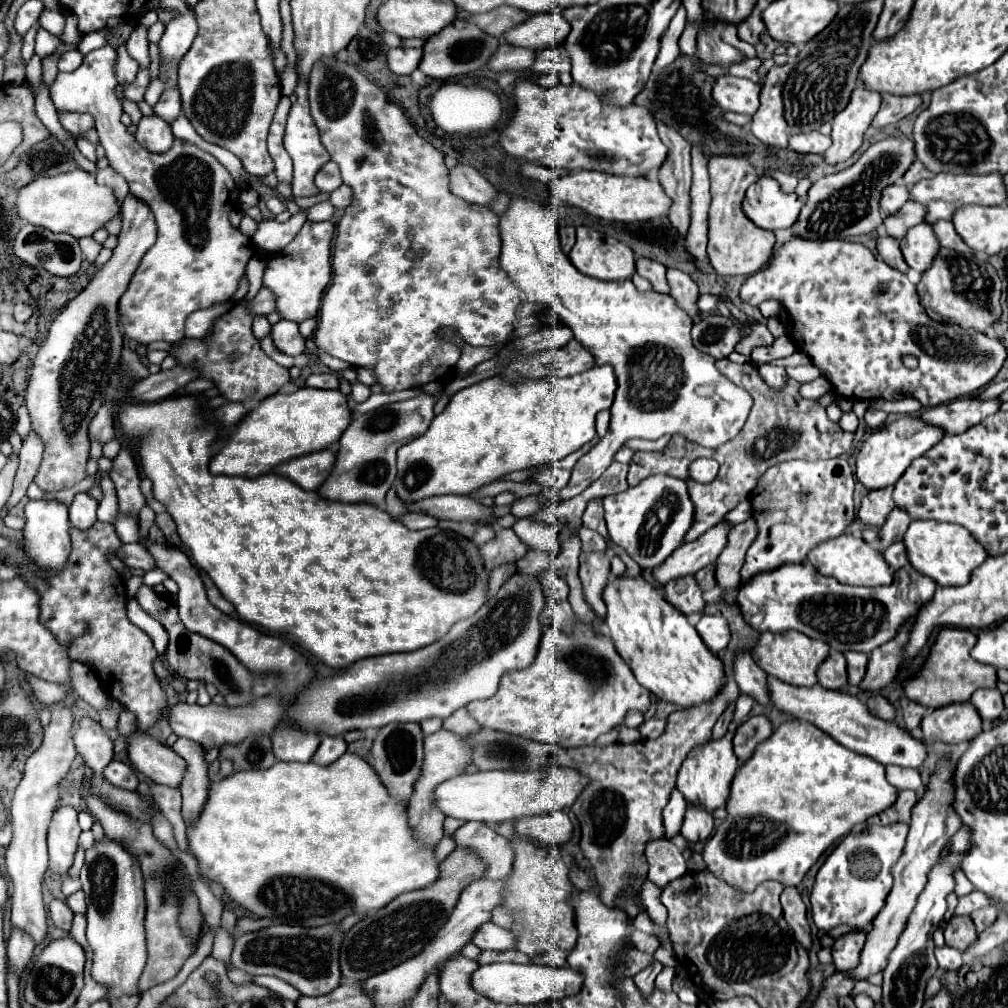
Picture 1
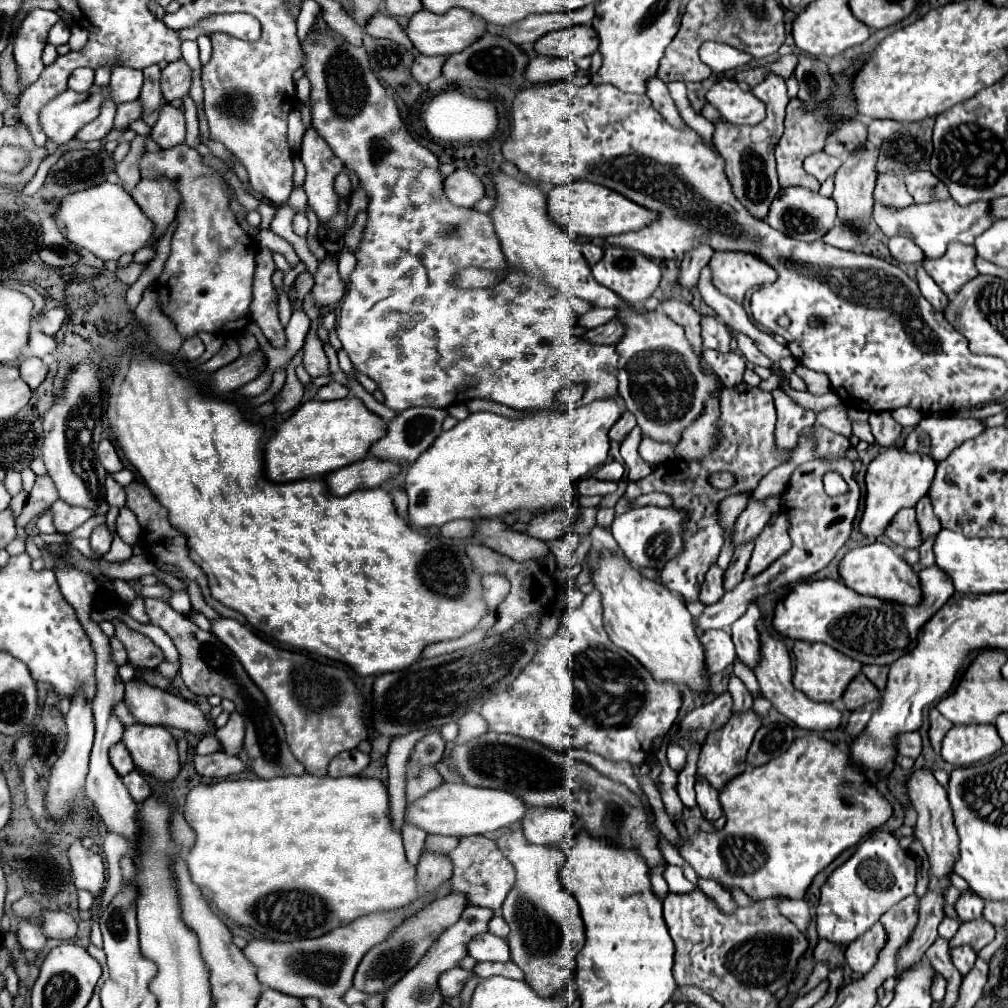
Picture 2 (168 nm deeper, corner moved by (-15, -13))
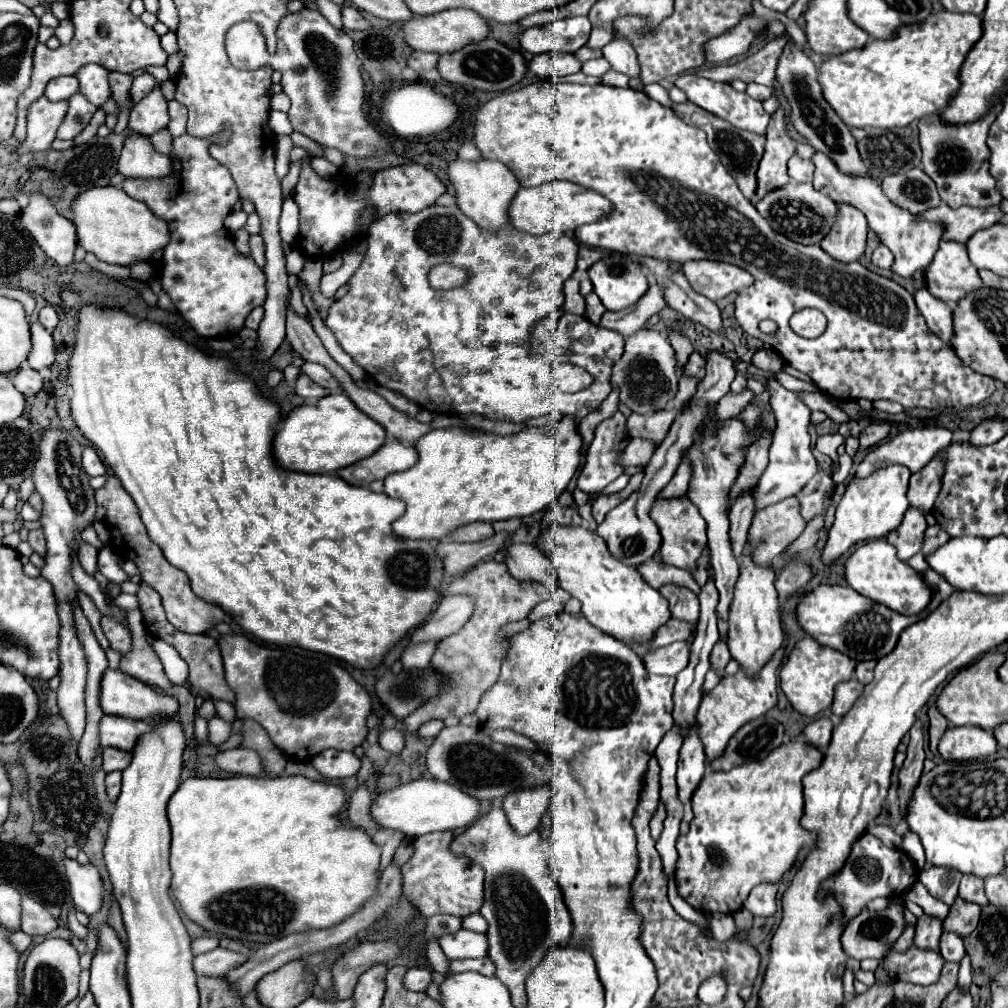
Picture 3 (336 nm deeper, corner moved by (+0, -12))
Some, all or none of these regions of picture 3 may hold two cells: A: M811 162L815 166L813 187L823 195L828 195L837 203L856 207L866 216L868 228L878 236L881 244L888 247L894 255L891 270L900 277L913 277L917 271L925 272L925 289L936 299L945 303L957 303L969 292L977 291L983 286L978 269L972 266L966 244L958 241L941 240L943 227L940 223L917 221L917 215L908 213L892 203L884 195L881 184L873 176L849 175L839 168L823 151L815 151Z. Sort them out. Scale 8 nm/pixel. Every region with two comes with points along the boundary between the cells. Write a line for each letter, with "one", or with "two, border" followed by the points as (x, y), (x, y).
A: two, border (941, 240), (933, 256), (924, 271)

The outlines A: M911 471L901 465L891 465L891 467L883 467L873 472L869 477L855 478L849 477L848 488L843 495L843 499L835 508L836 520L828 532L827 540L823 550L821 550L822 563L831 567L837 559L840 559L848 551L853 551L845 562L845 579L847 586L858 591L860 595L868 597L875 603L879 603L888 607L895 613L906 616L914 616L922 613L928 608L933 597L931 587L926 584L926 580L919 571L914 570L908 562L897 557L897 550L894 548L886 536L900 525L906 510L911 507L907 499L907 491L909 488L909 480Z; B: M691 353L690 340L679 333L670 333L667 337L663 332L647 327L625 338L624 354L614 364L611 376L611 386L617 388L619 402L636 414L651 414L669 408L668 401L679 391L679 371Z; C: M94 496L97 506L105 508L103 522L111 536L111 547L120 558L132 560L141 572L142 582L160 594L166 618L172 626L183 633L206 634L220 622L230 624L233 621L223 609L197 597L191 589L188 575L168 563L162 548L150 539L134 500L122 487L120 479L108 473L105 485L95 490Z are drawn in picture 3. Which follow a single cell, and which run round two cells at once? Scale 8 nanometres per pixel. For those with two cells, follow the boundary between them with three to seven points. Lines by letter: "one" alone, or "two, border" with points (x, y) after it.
A: two, border (885, 538), (868, 539), (858, 544), (852, 550)
B: two, border (668, 337), (669, 344), (674, 351), (678, 371)
C: one

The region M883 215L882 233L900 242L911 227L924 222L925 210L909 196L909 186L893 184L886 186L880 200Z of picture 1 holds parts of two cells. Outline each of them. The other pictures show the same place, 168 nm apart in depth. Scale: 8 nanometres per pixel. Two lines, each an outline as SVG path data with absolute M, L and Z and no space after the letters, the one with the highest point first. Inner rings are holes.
M906 184L886 186L880 200L880 213L883 216L893 215L893 212L899 211L909 198L909 186Z
M909 198L904 206L893 212L893 215L883 216L882 233L900 242L907 235L911 227L924 222L925 210Z

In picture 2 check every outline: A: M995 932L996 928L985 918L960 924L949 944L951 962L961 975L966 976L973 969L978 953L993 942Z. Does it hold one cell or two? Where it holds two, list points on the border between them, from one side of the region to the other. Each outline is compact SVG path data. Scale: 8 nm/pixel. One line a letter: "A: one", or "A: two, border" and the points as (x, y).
A: two, border (950, 947), (968, 944), (977, 953)

